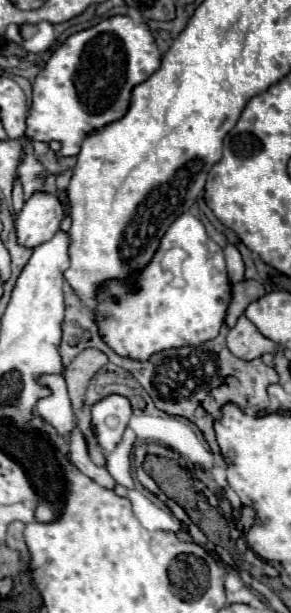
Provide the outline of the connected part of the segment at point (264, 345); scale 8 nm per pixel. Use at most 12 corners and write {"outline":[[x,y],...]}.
{"outline":[[245,316],[229,330],[227,346],[241,360],[275,350]]}

